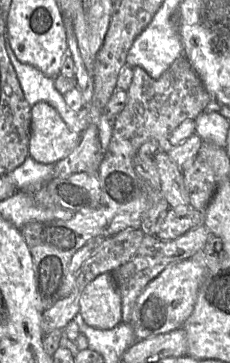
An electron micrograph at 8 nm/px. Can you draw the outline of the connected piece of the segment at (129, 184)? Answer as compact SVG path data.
M185 55L178 57L159 79L152 79L141 67L133 67L133 77L127 90L124 109L113 120L113 134L108 148L103 151L102 163L98 170L101 189L99 203L92 208L75 212L70 220L54 219L35 221L22 227L21 233L27 243L34 264L34 276L37 292L44 310L52 307L62 297L69 265L74 254L96 237L109 238L123 230L140 228L141 217L147 208L147 198L141 179L133 168L133 158L138 149L147 141L155 141L160 149L168 147L173 131L185 120L195 120L205 110L212 95L206 89L201 78Z

